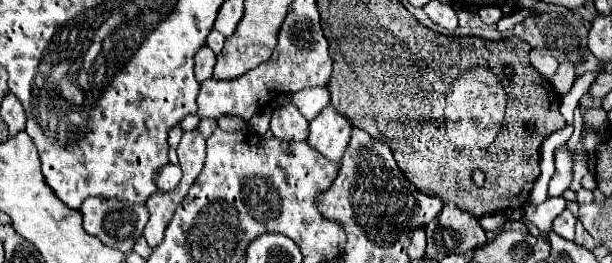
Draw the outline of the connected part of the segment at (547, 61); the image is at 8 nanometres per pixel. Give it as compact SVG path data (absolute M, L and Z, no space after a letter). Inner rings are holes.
M533 48L533 50L529 52L529 56L531 56L529 60L531 60L533 68L535 68L537 72L541 72L547 80L551 80L551 76L555 74L559 62L557 62L547 50L541 50L541 48Z

